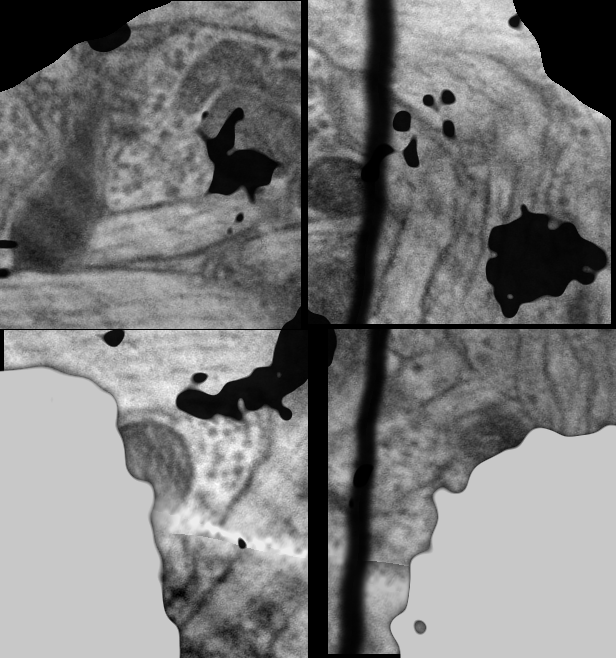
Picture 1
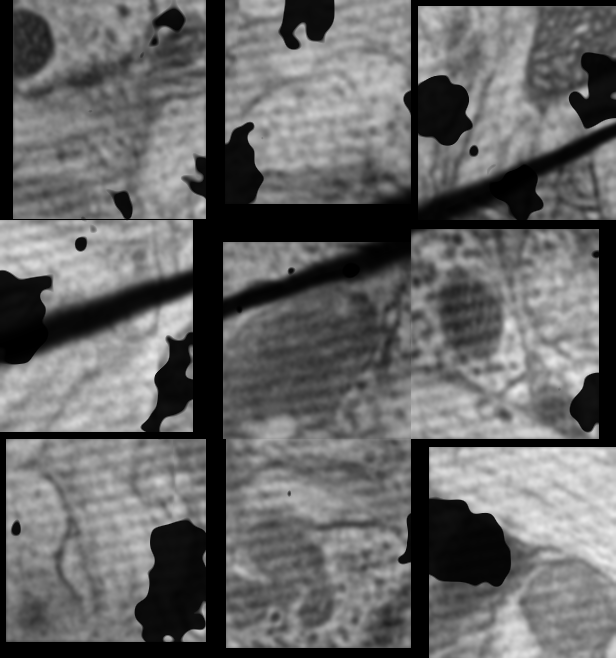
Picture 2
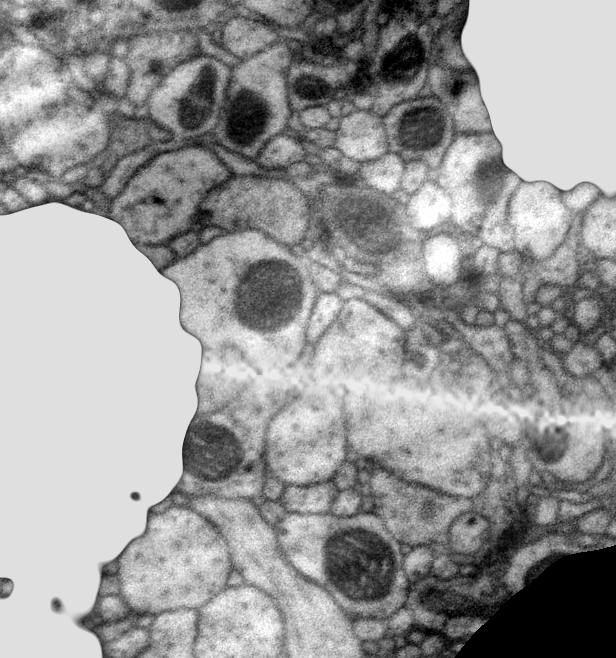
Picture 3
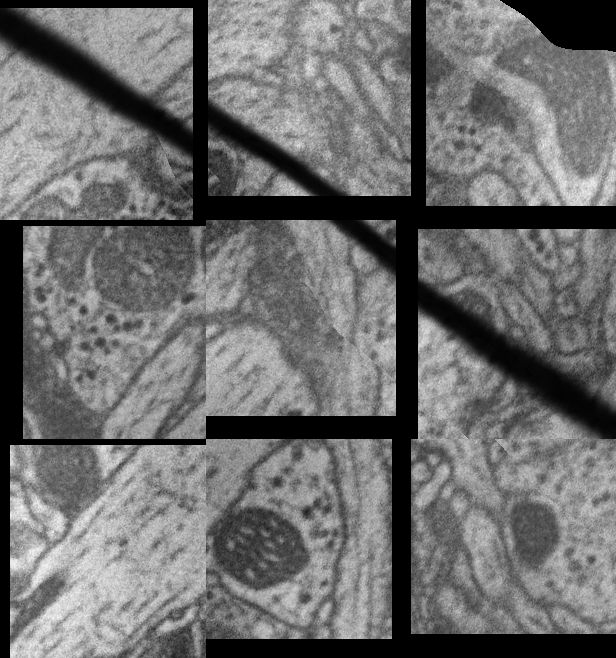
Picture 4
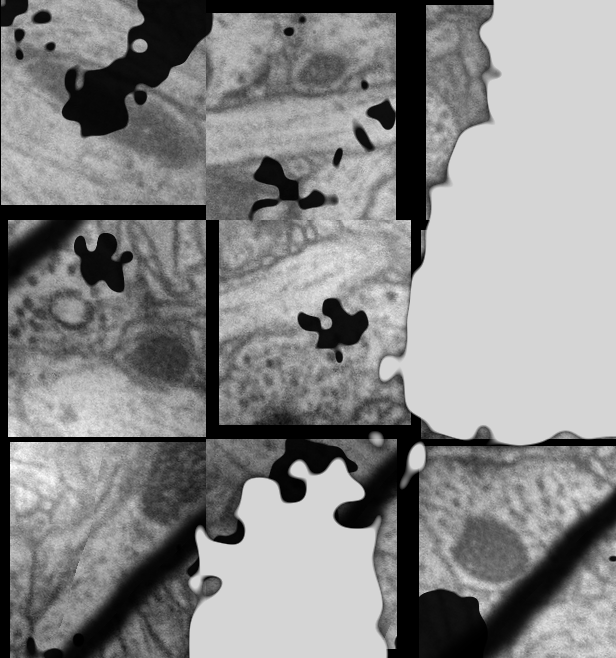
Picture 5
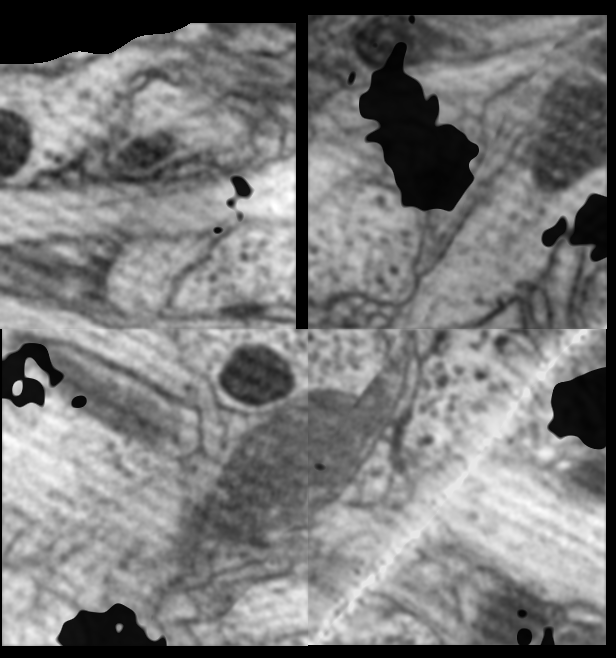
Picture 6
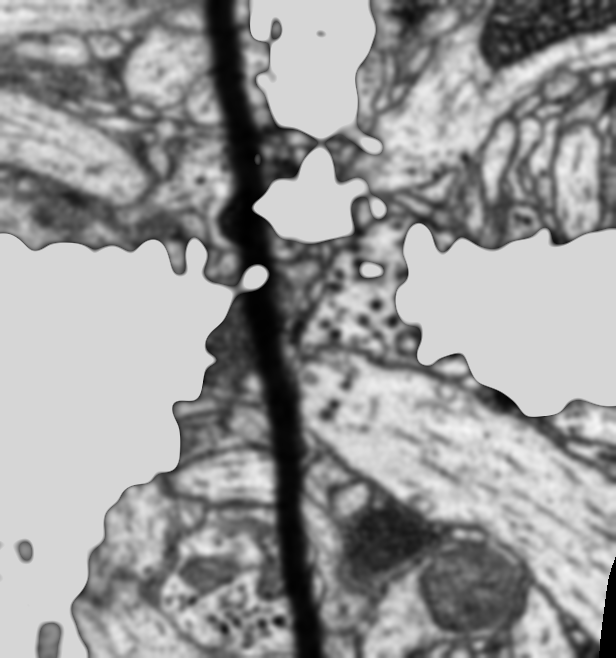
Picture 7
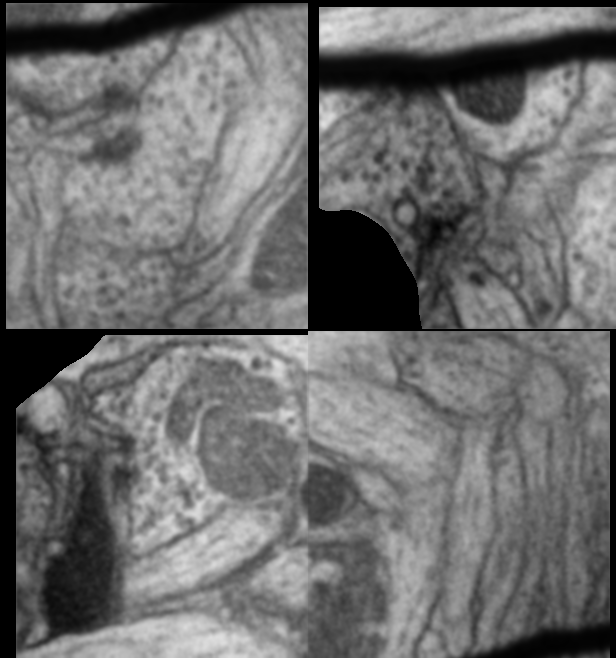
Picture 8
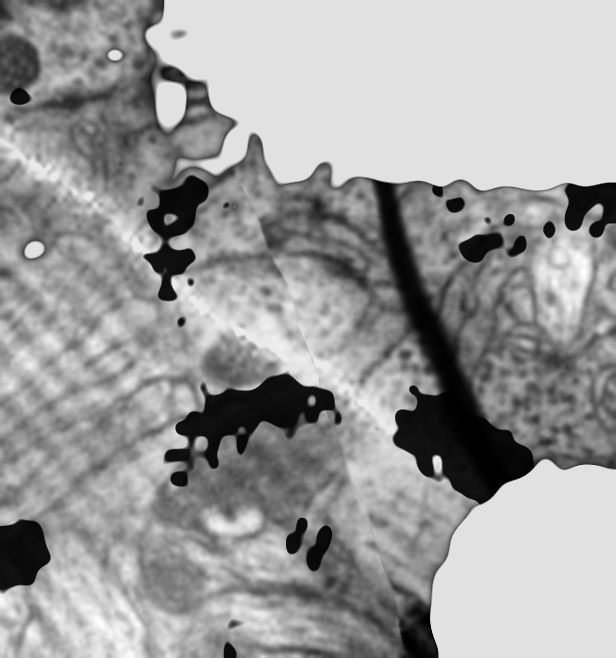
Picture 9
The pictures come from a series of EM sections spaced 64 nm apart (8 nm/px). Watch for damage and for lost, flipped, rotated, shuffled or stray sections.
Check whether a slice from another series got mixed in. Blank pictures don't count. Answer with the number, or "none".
3

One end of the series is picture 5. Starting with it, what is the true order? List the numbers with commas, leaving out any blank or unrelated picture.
5, 6, 7, 2, 9, 8, 1, 4

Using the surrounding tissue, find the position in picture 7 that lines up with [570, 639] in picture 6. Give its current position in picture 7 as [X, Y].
[455, 557]

